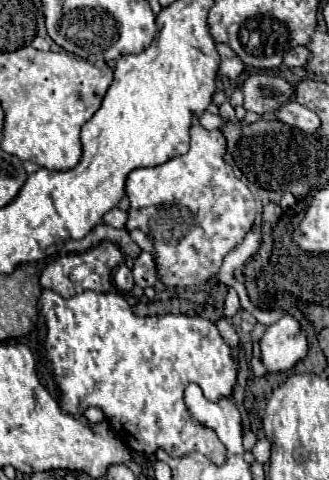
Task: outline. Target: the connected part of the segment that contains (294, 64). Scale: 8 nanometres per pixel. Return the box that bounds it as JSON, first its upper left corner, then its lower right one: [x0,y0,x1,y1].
[284,46,310,68]

